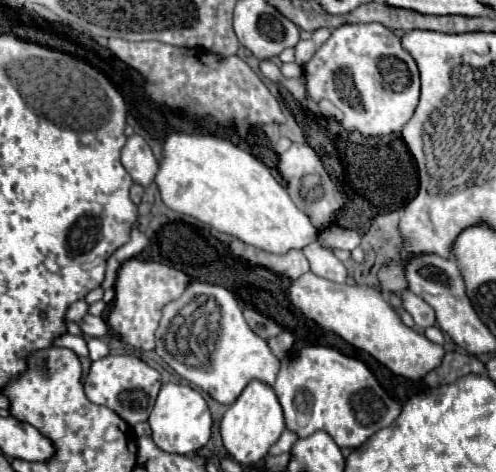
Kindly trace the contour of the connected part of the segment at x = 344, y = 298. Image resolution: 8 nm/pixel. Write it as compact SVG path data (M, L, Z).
M308 271L290 283L288 299L306 319L314 321L326 331L336 333L352 347L366 351L394 375L402 375L406 379L422 379L442 363L442 345L436 345L422 333L406 327L392 305L384 299L384 295L372 287L338 285Z

